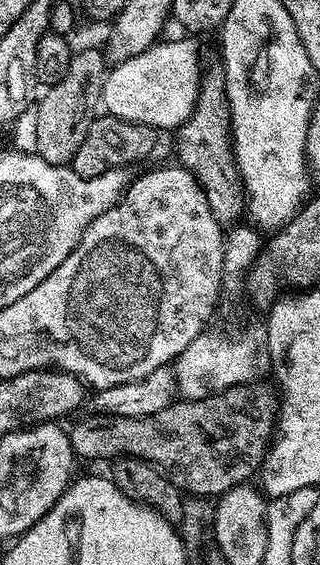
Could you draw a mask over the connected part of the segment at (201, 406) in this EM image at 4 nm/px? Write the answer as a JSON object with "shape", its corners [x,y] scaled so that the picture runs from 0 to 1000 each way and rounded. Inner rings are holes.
{"shape":[[[816,676],[797,678],[794,683],[738,683],[738,680],[728,680],[659,699],[653,704],[547,708],[522,722],[509,722],[509,729],[484,729],[484,736],[347,736],[344,733],[294,731],[288,735],[291,740],[253,740],[228,756],[213,756],[216,784],[222,786],[231,805],[244,812],[331,811],[331,814],[350,814],[356,811],[431,811],[450,818],[466,818],[491,832],[506,832],[522,842],[522,850],[534,850],[534,857],[547,857],[556,867],[575,871],[581,876],[663,883],[669,878],[706,874],[713,867],[728,865],[734,860],[775,855],[781,851],[778,844],[788,839],[794,844],[813,834],[816,818],[828,812],[828,802],[841,796],[847,777],[859,766],[866,729],[872,724],[869,699],[859,696],[856,685],[850,681],[841,683],[825,683]]]}

